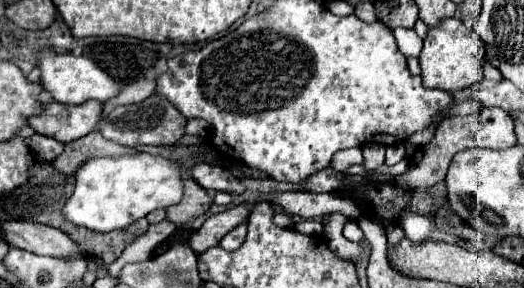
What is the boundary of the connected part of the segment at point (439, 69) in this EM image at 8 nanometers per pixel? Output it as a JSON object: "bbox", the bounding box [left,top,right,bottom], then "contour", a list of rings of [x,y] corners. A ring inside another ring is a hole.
{"bbox":[420,17,486,91],"contour":[[[448,17],[442,19],[436,27],[428,29],[424,39],[424,49],[420,53],[420,67],[422,67],[422,83],[430,89],[442,91],[458,91],[468,85],[474,85],[482,79],[482,65],[486,61],[486,47],[474,29],[468,29],[464,21]]]}

